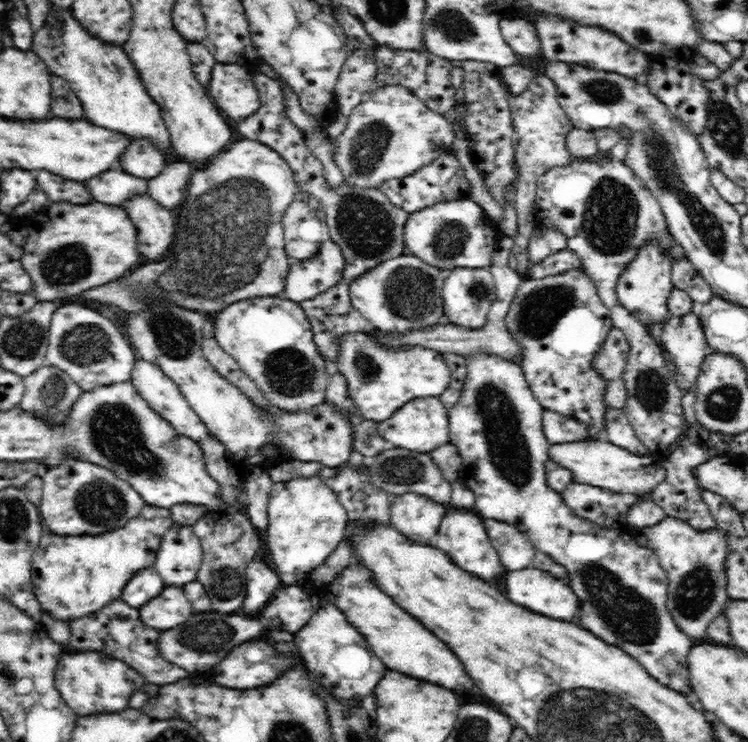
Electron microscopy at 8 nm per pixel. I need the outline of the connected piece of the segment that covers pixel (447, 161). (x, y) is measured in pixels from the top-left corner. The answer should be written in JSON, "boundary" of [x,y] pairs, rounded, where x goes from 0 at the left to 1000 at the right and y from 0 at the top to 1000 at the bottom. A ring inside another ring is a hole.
{"boundary":[[[608,209],[588,210],[578,221],[545,237],[512,243],[508,252],[527,276],[545,287],[556,286],[588,271],[630,268],[628,261],[631,261],[631,248],[623,240],[623,229]]]}

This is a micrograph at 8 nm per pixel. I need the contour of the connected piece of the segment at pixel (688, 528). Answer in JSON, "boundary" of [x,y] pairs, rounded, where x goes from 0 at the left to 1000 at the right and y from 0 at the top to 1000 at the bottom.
{"boundary":[[[890,694],[882,704],[870,710],[858,712],[850,725],[856,736],[869,739],[880,749],[885,765],[893,775],[893,823],[898,826],[901,837],[920,857],[940,864],[941,850],[947,840],[957,830],[963,830],[967,817],[976,809],[973,798],[973,749],[976,749],[976,718],[965,710],[933,713],[921,702],[904,695]]]}

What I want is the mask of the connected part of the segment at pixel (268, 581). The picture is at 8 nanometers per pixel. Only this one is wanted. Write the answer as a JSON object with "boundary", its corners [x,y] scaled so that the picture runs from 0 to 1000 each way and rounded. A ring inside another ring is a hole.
{"boundary":[[[342,755],[330,764],[332,790],[330,803],[326,809],[324,827],[348,822],[364,803],[364,798],[374,790],[374,779],[369,770],[356,761],[350,755]]]}

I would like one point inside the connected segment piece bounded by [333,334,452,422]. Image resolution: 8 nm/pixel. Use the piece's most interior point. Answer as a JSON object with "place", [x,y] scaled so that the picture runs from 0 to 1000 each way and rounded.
{"place":[509,513]}

